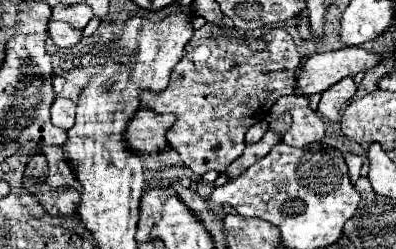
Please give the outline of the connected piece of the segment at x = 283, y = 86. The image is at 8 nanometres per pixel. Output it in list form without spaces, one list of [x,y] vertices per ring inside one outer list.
[[[207,22],[203,28],[199,28],[199,30],[195,30],[195,34],[193,34],[193,38],[191,38],[191,42],[185,46],[185,52],[183,52],[183,58],[177,62],[177,66],[173,68],[173,72],[171,72],[171,82],[169,82],[169,86],[165,88],[165,90],[161,90],[161,94],[153,94],[151,90],[143,90],[143,94],[141,94],[141,104],[145,106],[145,108],[151,108],[153,112],[161,112],[161,114],[165,114],[165,112],[171,112],[171,114],[175,114],[177,116],[177,120],[175,120],[175,124],[167,130],[167,142],[171,144],[171,148],[173,150],[177,150],[179,152],[179,156],[181,156],[181,160],[197,174],[197,176],[203,176],[207,170],[217,170],[217,172],[223,172],[235,158],[239,158],[241,156],[241,152],[243,152],[243,148],[245,148],[245,132],[253,126],[253,124],[257,124],[257,122],[261,122],[261,120],[265,120],[267,118],[267,114],[269,114],[269,110],[271,110],[271,106],[281,98],[281,96],[287,96],[287,94],[293,94],[293,72],[295,72],[295,68],[299,66],[299,62],[301,62],[301,56],[299,56],[299,52],[297,52],[297,48],[295,48],[295,44],[293,44],[293,38],[283,30],[283,28],[271,28],[261,40],[265,40],[267,42],[267,48],[265,50],[261,50],[261,52],[257,52],[257,50],[253,50],[245,40],[241,40],[241,38],[233,38],[233,36],[229,36],[223,28],[219,28],[219,26],[215,26],[215,24],[211,24],[211,22]]]

